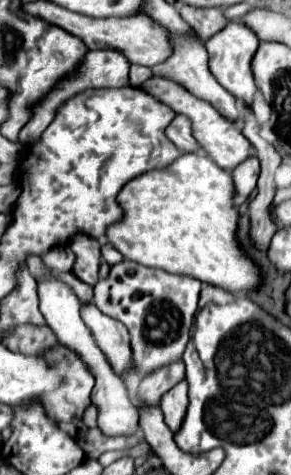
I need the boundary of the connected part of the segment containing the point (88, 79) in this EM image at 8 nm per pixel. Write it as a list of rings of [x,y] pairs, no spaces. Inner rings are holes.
[[[89,51],[89,53],[83,57],[79,69],[77,69],[71,77],[59,81],[57,87],[55,87],[49,95],[45,96],[32,107],[36,108],[32,109],[33,117],[19,133],[21,143],[24,145],[32,145],[38,141],[44,130],[53,121],[57,107],[59,107],[65,99],[77,95],[79,91],[85,91],[85,89],[91,89],[91,87],[97,87],[97,89],[99,89],[99,87],[125,87],[125,85],[129,85],[129,65],[131,65],[129,59],[127,59],[121,51]]]

